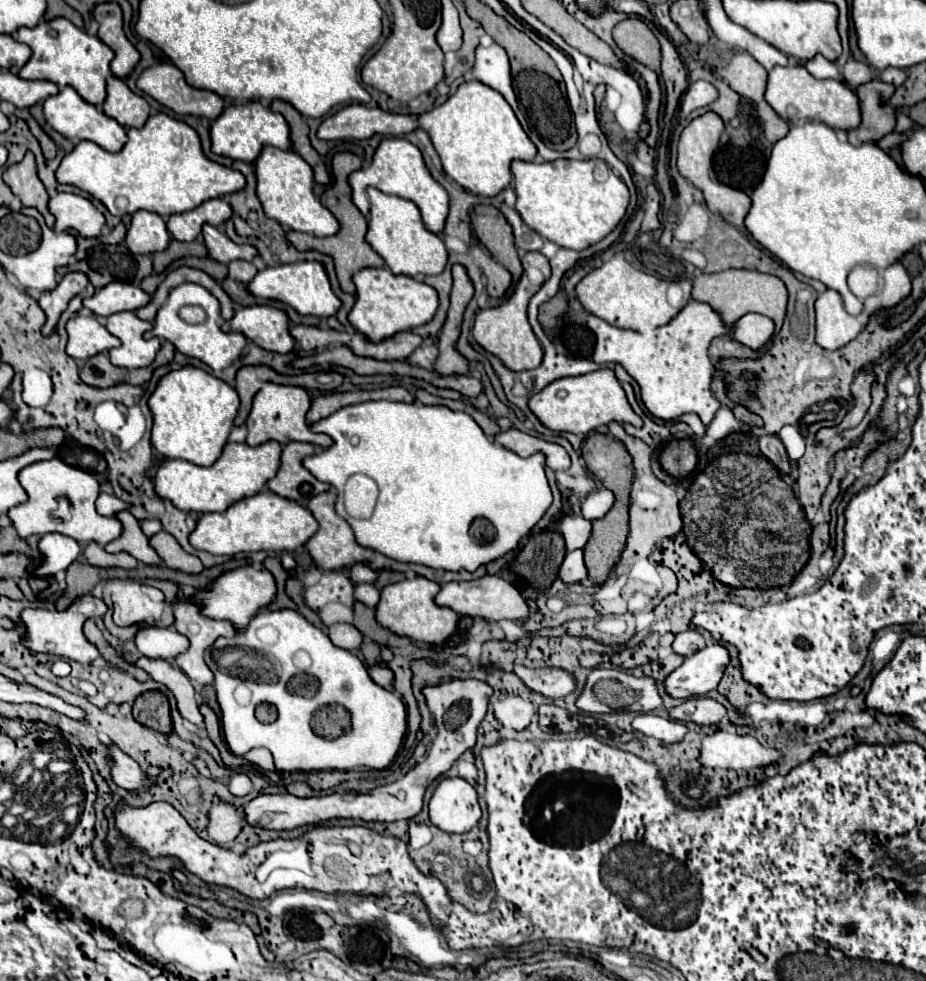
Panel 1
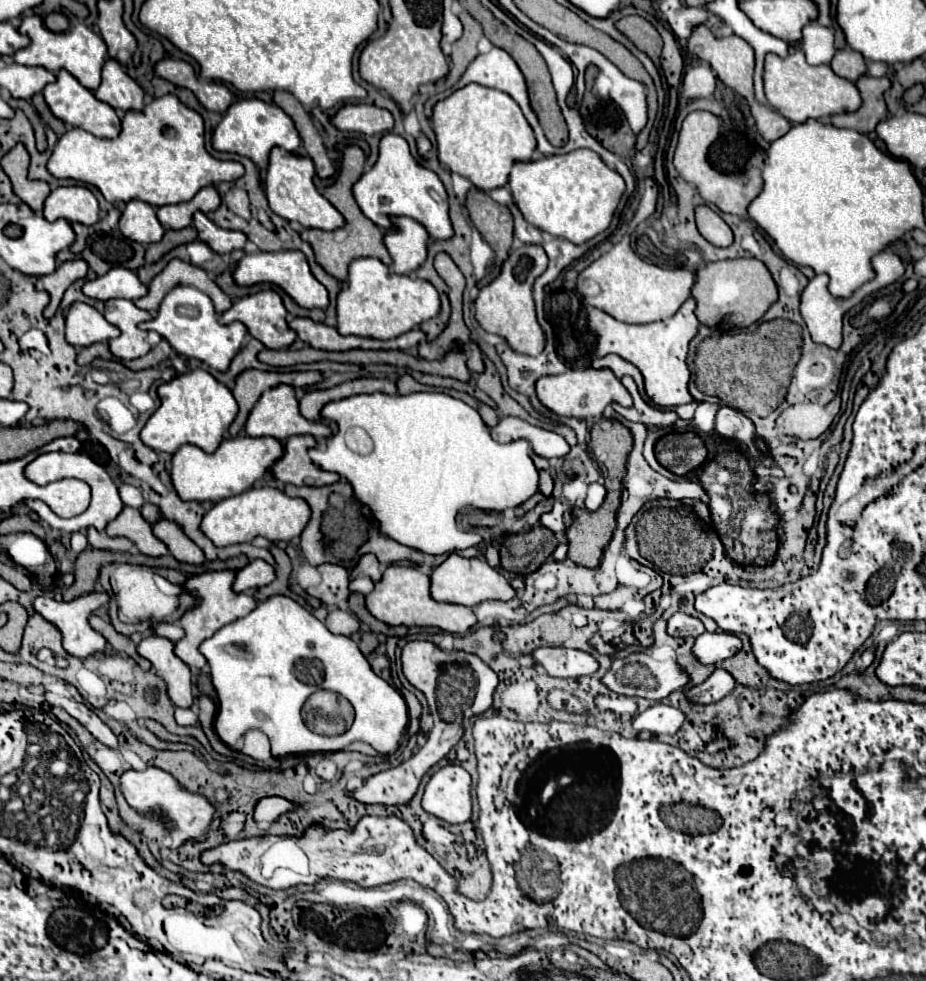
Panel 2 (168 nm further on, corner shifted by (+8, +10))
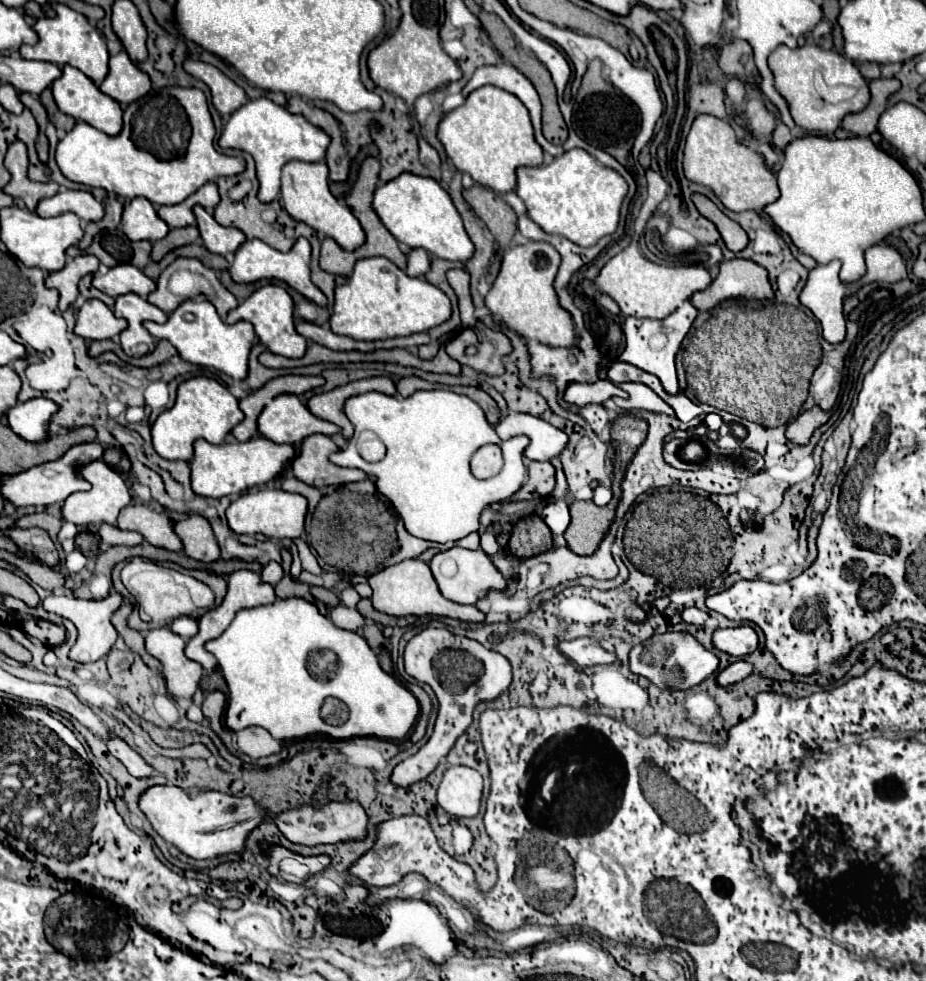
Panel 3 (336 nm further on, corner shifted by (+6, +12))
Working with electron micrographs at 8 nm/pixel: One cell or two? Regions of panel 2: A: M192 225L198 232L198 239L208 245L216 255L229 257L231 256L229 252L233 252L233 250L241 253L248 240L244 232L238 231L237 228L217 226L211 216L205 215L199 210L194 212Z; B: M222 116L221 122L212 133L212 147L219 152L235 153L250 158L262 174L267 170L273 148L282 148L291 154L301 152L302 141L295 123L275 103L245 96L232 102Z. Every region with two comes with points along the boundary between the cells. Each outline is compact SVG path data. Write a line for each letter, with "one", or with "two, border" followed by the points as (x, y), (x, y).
A: one
B: one

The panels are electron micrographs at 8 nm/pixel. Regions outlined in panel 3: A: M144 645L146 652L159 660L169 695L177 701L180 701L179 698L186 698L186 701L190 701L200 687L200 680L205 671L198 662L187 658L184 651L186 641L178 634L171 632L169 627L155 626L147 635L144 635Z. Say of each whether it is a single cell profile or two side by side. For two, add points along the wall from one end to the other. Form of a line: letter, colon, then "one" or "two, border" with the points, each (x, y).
A: one

